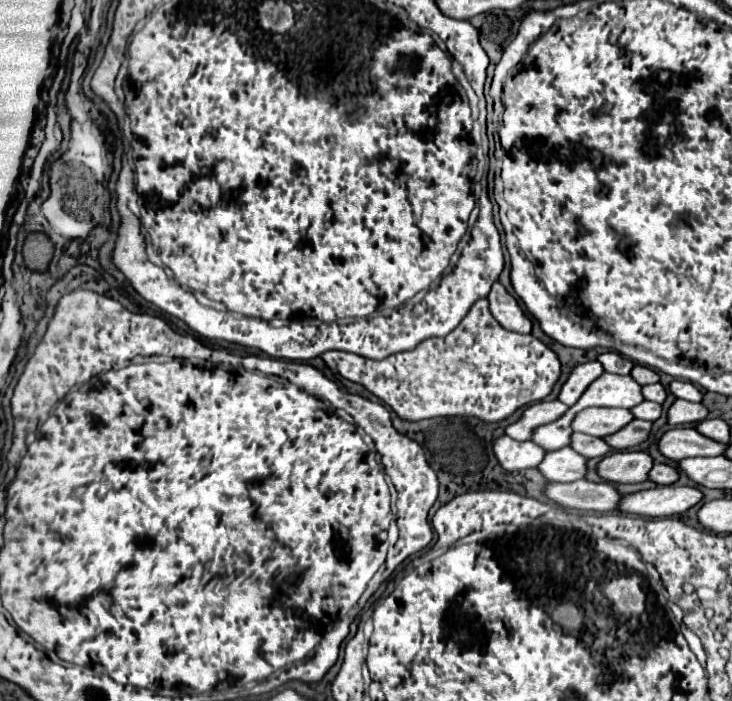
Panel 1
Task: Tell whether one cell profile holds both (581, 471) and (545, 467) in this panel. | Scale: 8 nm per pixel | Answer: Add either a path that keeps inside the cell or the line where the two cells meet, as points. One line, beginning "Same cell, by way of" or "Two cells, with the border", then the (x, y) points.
Same cell, by way of (572, 466)

